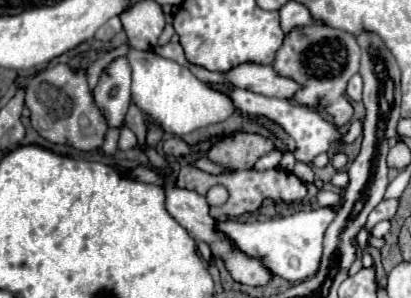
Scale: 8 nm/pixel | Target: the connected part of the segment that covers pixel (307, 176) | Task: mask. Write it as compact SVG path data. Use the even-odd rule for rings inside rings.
M297 161L294 165L293 171L299 175L299 179L304 183L314 182L314 173L309 164Z

